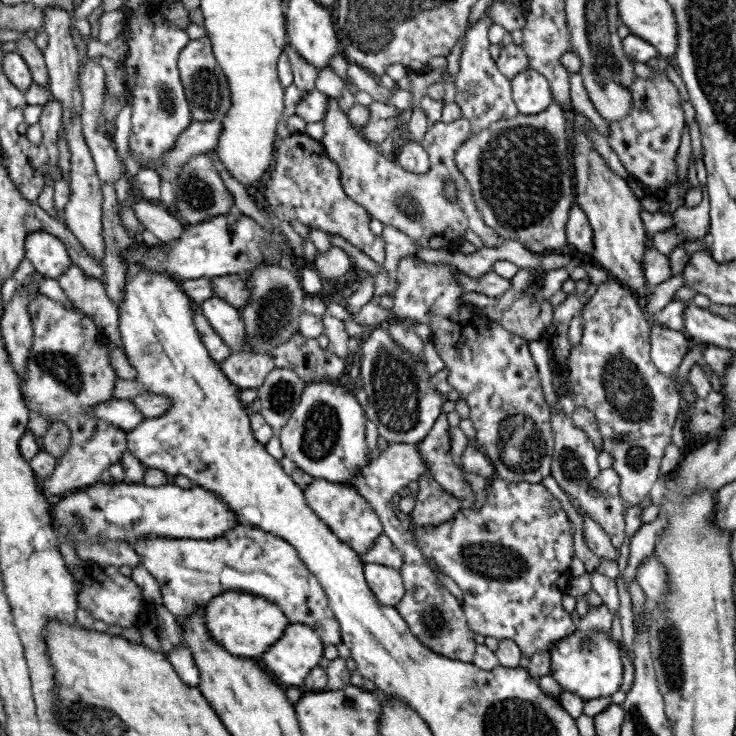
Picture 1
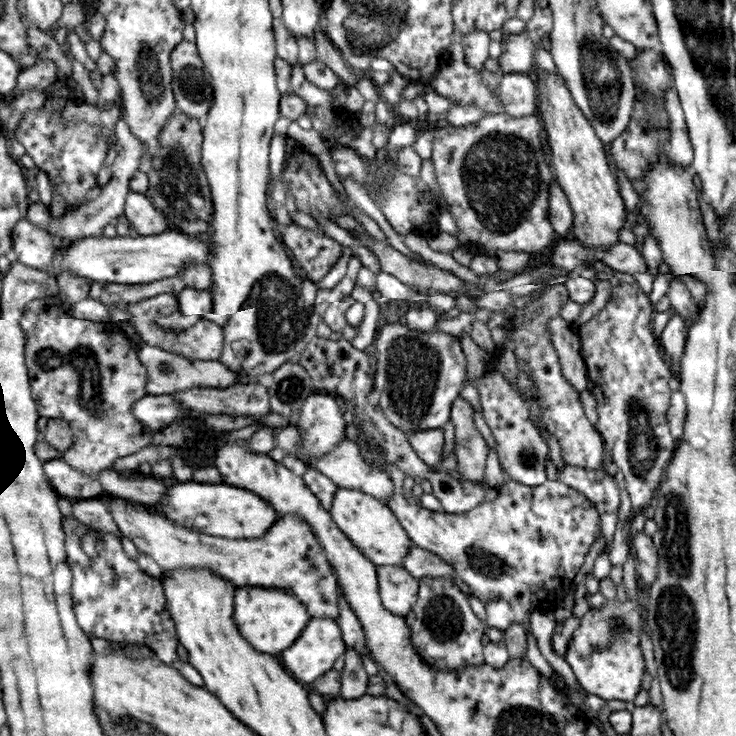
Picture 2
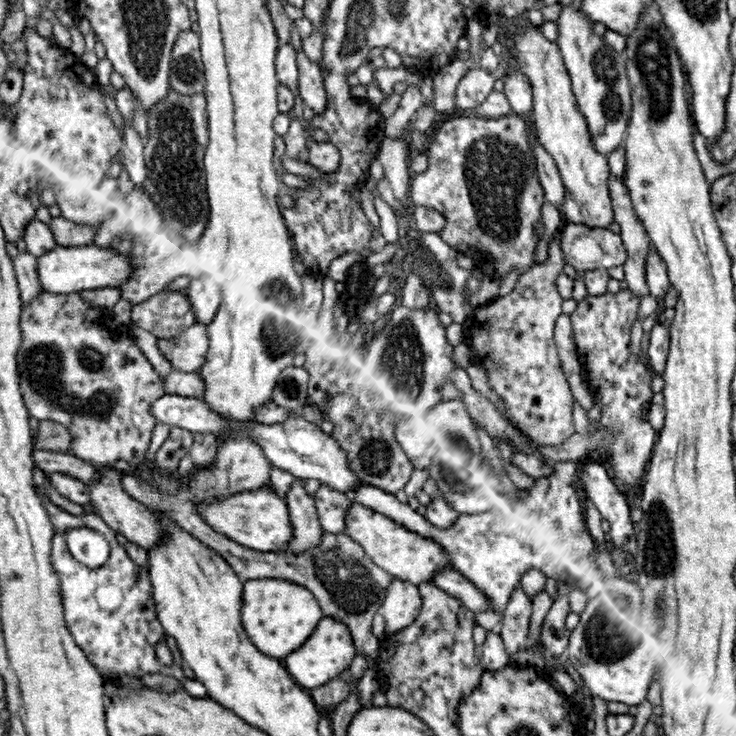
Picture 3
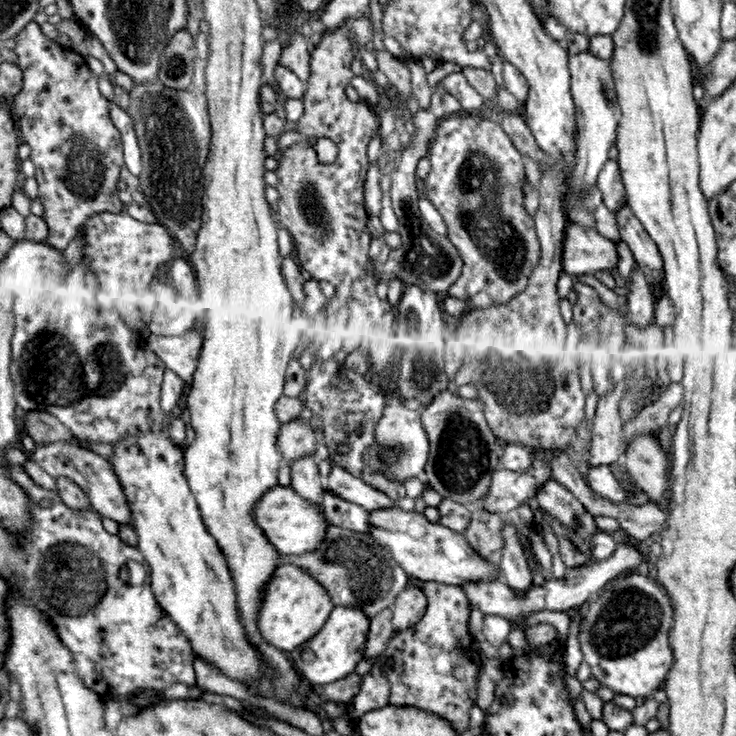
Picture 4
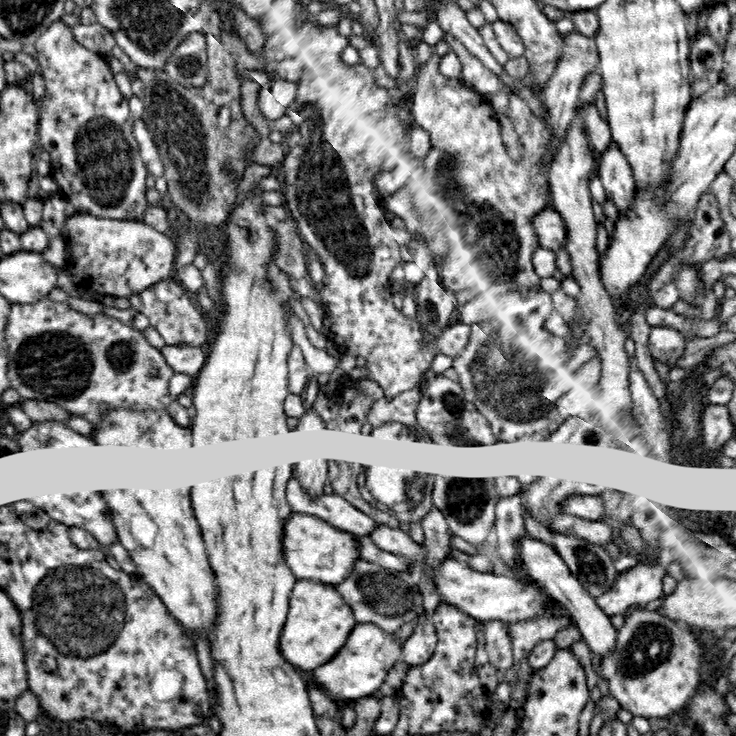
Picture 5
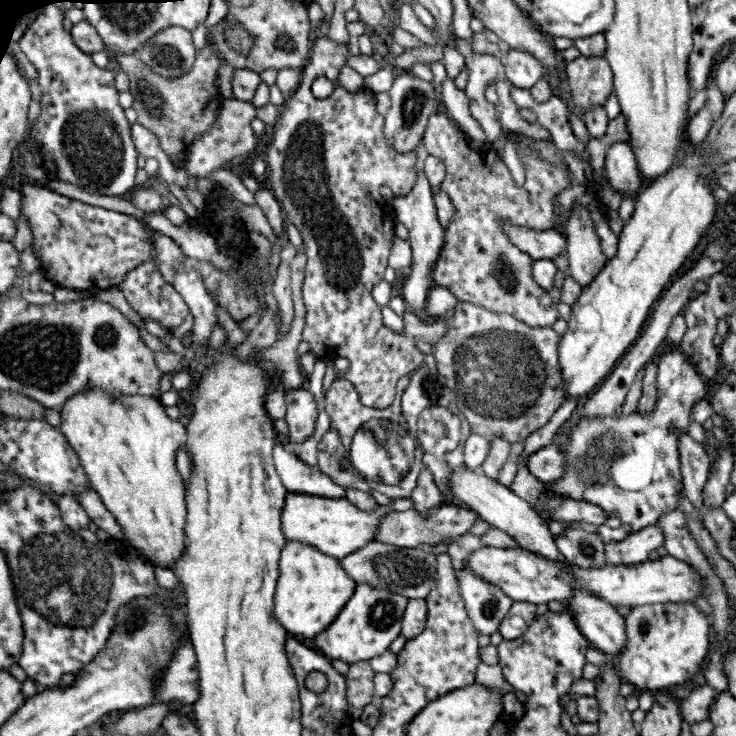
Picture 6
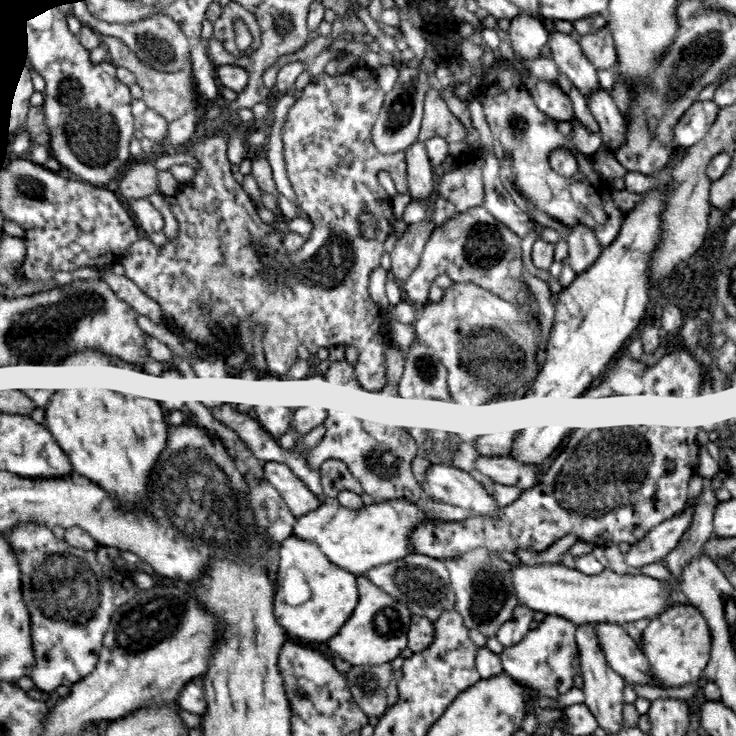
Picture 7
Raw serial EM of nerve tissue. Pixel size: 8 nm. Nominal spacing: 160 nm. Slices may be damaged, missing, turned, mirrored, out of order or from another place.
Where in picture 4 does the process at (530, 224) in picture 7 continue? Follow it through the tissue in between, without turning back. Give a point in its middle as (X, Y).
(584, 251)

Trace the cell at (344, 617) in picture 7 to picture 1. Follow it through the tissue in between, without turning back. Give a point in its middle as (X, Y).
(247, 626)

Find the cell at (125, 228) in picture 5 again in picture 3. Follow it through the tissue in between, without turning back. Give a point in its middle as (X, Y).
(161, 259)

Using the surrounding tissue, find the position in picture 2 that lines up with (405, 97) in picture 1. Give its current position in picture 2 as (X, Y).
(396, 98)

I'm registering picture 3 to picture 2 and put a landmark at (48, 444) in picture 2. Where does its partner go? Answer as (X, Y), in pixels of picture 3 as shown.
(45, 449)

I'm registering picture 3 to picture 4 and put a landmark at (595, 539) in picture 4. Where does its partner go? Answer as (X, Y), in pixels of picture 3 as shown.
(582, 534)

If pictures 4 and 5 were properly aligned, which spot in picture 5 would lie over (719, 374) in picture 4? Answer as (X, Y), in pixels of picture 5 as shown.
(699, 347)

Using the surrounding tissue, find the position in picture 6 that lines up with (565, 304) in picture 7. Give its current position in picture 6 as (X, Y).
(565, 319)

